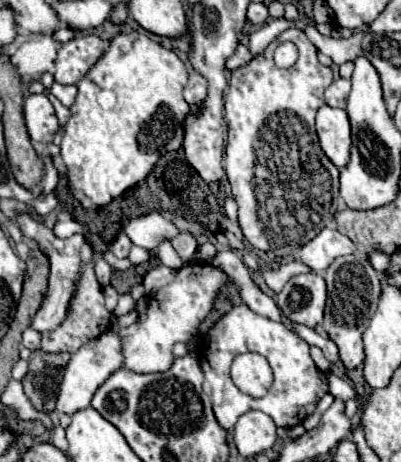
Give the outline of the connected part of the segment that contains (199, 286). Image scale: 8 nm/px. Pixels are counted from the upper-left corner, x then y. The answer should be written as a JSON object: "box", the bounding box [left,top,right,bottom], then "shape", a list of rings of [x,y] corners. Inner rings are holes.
{"box":[118,263,228,373],"shape":[[[210,263],[184,265],[170,285],[158,289],[150,297],[146,317],[118,331],[122,339],[124,367],[134,373],[158,373],[170,369],[174,359],[174,343],[190,341],[198,333],[198,325],[210,313],[216,293],[224,281],[228,281],[226,273],[222,273],[218,267],[212,267]]]}

